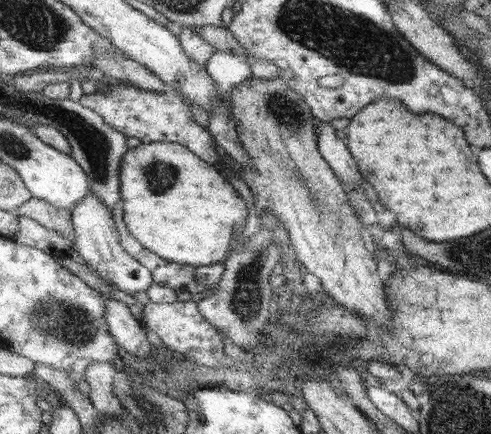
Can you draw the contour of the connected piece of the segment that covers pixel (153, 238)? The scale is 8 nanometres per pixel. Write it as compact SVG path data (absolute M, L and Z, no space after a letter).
M141 143L130 148L121 161L120 181L125 225L146 249L168 261L195 268L225 261L234 246L232 237L236 227L242 227L248 217L246 199L240 197L218 165L204 161L179 143Z

